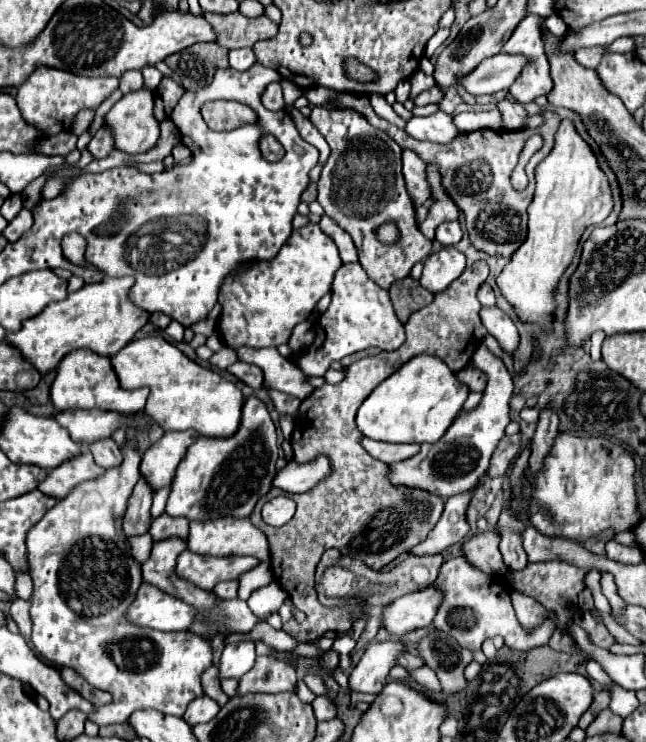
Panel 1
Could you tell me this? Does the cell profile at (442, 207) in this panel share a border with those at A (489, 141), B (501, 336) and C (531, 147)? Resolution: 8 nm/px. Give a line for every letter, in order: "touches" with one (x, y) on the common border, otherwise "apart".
A: touches (443, 185)
B: apart
C: apart

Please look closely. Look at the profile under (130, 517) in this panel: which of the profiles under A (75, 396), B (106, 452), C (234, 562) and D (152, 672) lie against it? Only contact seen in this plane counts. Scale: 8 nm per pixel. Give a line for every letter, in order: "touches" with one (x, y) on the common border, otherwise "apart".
A: apart
B: apart
C: apart
D: touches (125, 509)

